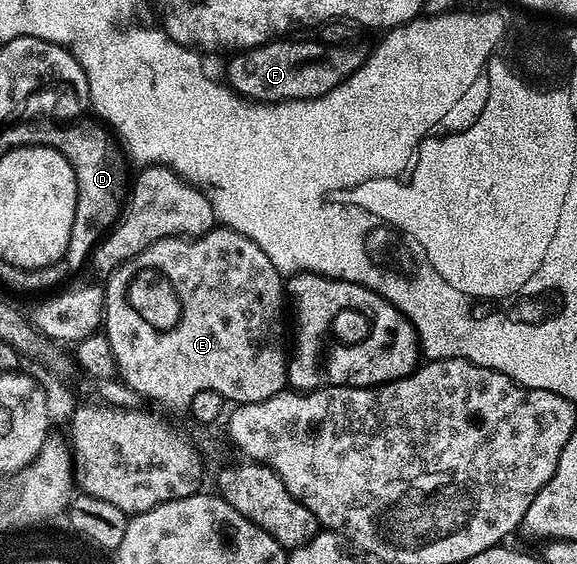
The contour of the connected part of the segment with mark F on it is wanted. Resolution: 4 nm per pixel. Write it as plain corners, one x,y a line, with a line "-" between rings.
291,40
266,42
264,46
236,53
232,57
235,59
227,66
226,85
230,86
236,94
249,98
252,102
288,102
302,98
316,98
325,96
325,92
337,88
337,84
353,76
353,72
357,72
365,61
365,51
355,46
356,44
324,44
319,40
314,40
315,42
287,41

